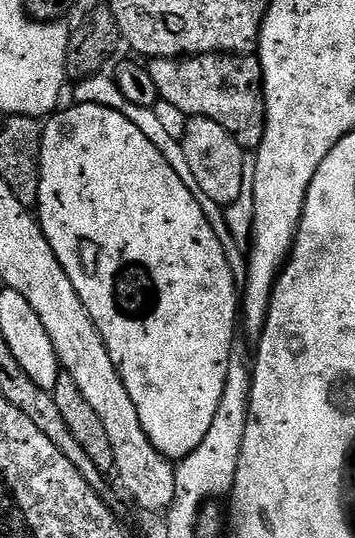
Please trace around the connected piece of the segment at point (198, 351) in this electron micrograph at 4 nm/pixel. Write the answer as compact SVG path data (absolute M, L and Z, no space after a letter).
M79 103L71 106L67 111L62 109L49 116L42 128L42 168L36 218L42 224L42 232L48 237L68 277L72 277L76 293L80 293L84 305L90 308L90 316L104 337L108 353L128 389L128 397L132 397L132 405L136 405L136 413L140 413L140 425L144 425L144 433L148 433L148 439L152 445L156 445L161 455L177 461L188 457L188 453L192 453L192 449L204 441L204 436L216 418L216 409L220 409L220 397L224 397L230 358L236 346L234 334L238 327L240 331L240 283L239 280L238 283L234 280L234 267L226 256L223 236L216 234L204 209L198 204L198 197L177 176L176 170L165 160L164 154L156 149L156 145L121 111L96 104Z

